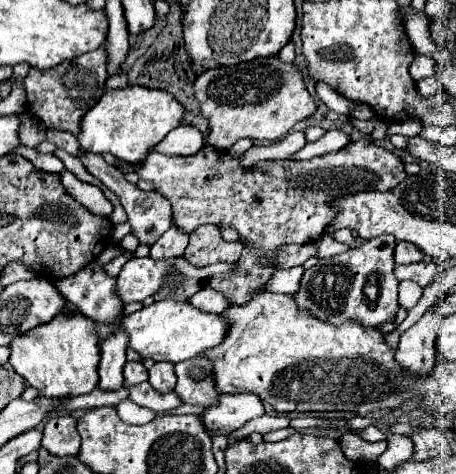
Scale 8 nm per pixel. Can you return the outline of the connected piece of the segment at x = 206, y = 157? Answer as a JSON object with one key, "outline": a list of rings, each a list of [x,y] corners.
{"outline":[[[370,140],[350,142],[338,152],[304,162],[262,160],[252,168],[244,168],[240,158],[242,156],[232,156],[204,142],[192,156],[152,152],[136,171],[142,180],[148,178],[154,184],[156,192],[170,200],[178,230],[190,234],[200,224],[218,224],[238,230],[244,252],[234,270],[202,280],[204,286],[218,290],[232,304],[246,304],[254,296],[266,292],[264,288],[276,270],[274,254],[278,248],[286,244],[318,242],[338,214],[338,206],[334,204],[338,198],[370,190],[388,192],[406,178],[400,156]]]}

